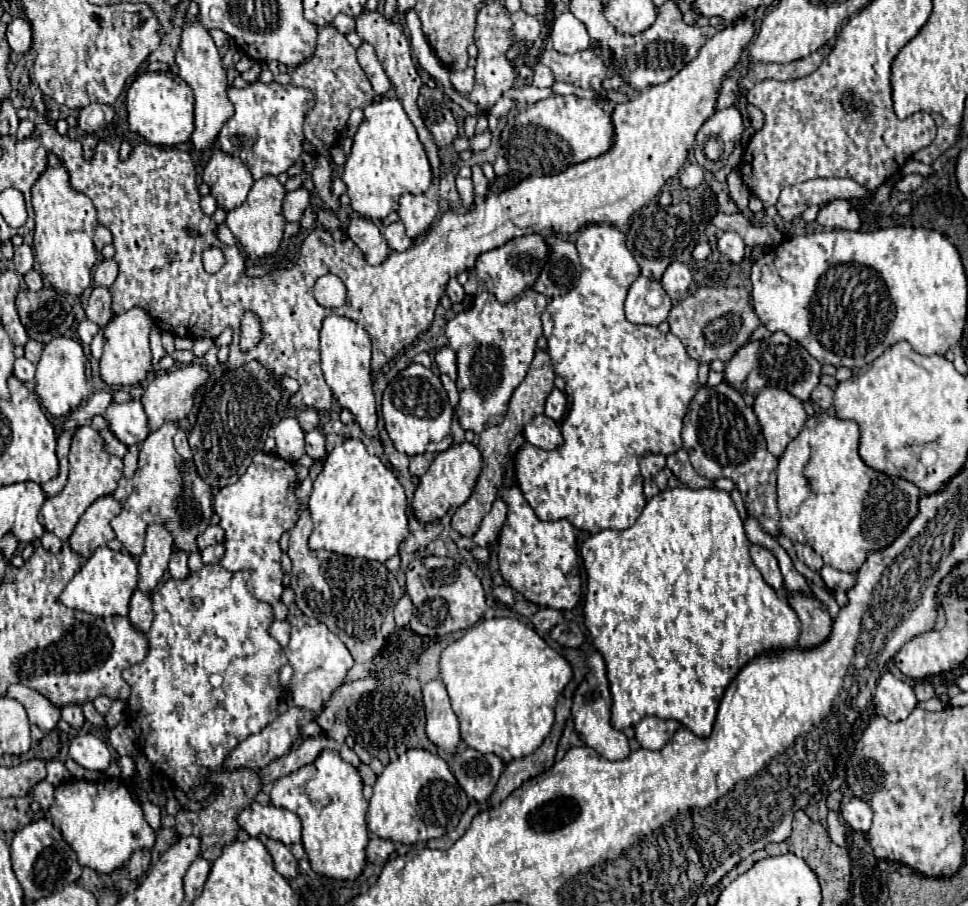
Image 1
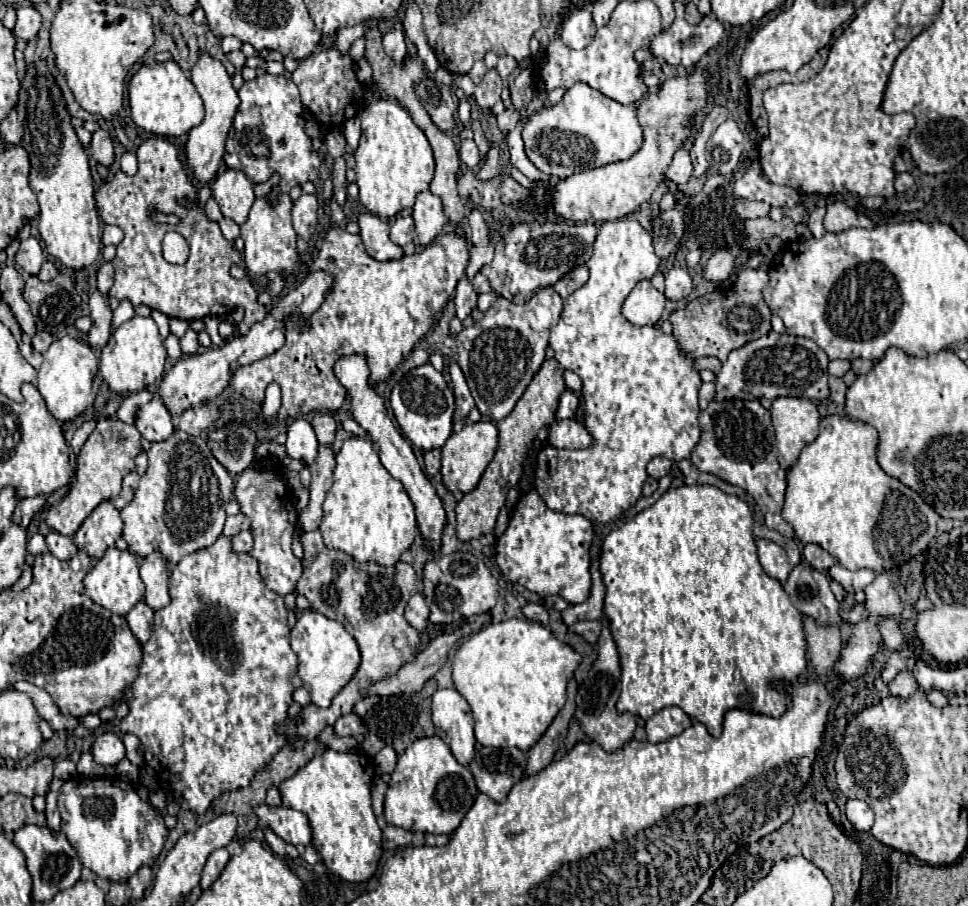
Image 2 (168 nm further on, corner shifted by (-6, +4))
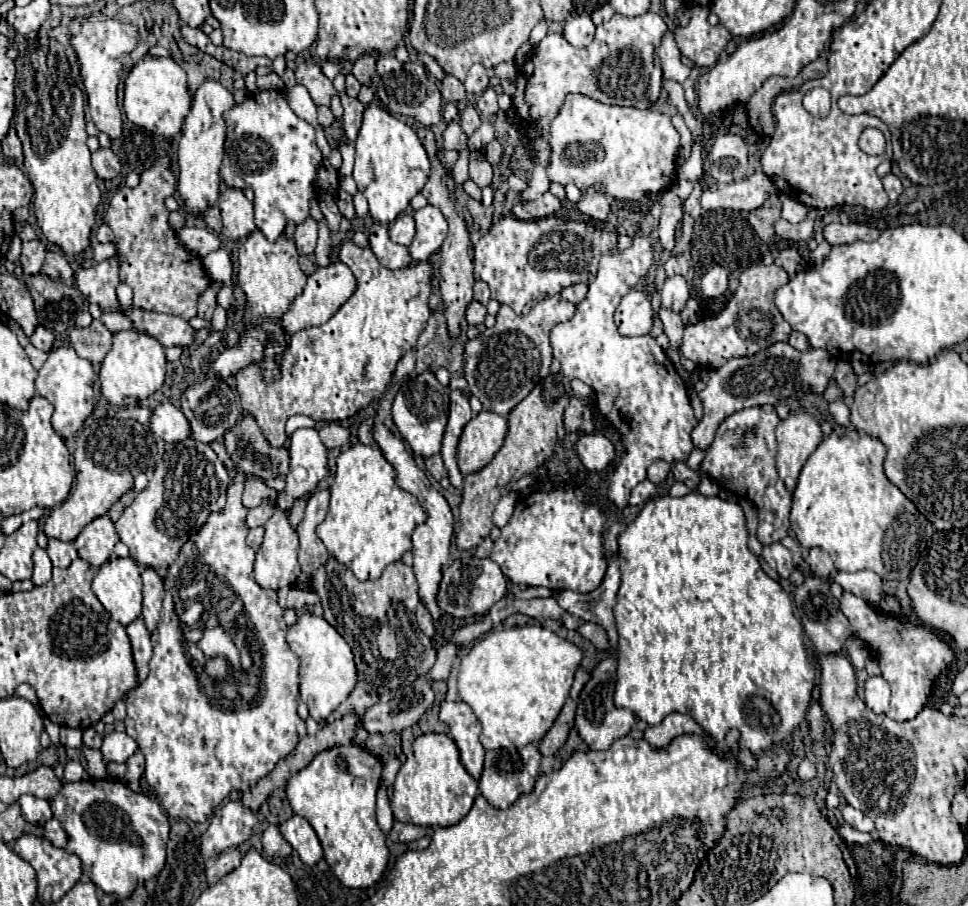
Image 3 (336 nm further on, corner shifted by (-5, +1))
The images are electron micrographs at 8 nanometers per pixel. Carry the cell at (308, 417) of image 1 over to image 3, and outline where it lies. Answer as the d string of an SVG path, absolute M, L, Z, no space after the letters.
M325 423L325 425L321 425L319 435L321 435L321 439L323 439L327 449L341 447L341 445L345 445L349 441L349 431L345 427L341 427L339 423Z

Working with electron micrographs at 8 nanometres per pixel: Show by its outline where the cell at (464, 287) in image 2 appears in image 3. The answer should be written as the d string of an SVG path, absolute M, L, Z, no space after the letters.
M473 301L469 307L467 307L467 323L469 325L481 325L487 317L487 309L479 303L479 301Z

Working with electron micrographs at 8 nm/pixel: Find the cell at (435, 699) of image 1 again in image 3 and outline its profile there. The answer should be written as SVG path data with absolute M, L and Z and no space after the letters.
M443 701L441 703L441 713L439 719L451 727L449 735L455 739L459 751L461 751L461 761L467 767L467 771L479 781L481 771L483 771L483 759L485 759L485 749L479 741L481 725L471 711L467 703L451 703Z

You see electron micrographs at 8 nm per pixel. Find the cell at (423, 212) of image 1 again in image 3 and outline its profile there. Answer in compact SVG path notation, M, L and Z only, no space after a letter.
M433 205L415 211L413 217L417 221L417 235L409 245L409 251L411 259L415 263L421 263L427 261L433 253L437 253L443 245L443 239L447 237L447 221L443 219L441 211Z

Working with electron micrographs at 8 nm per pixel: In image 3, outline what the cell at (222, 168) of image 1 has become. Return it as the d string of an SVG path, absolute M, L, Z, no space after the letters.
M225 189L219 197L219 209L223 217L223 235L231 241L241 241L255 231L251 201L241 189Z

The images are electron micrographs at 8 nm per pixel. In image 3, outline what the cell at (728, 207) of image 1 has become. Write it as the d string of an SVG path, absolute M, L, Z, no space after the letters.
M759 207L759 209L749 213L749 223L763 241L769 241L775 235L773 225L779 217L781 217L781 209L777 209L777 207Z

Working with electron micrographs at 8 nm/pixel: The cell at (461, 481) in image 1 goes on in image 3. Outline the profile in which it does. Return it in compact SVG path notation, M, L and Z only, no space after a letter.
M481 411L473 417L459 439L459 469L463 475L483 469L501 449L507 435L507 417L493 411Z

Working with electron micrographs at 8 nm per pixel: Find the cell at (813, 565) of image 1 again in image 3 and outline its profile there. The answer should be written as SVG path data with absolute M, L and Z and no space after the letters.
M819 547L809 549L807 563L809 563L809 567L811 567L813 575L817 575L817 577L829 579L829 577L835 573L835 565L833 565L831 557L829 557L829 555L827 555L823 549L819 549Z

